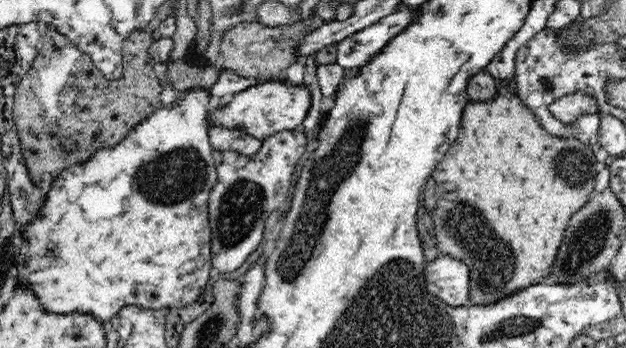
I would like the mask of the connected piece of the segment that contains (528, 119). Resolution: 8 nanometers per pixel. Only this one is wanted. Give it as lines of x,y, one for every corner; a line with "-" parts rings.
514,79
508,81
508,82
500,82
499,88
497,89
497,94
488,101
480,102
480,101
470,101
468,104
466,104
466,107
463,111
462,121
460,124
460,131
458,134
458,137
456,138
456,141
448,148
448,151
446,152
446,155
444,156
444,159
440,161
438,165
436,165
436,169
434,169
433,174
431,175
435,179
435,189
437,193
437,207
432,211
431,217
434,221
434,227
435,227
435,235
436,235
436,243
437,249
441,255
448,255
452,256
454,259
460,260
464,262
469,267
470,272
470,289
469,289
469,299
466,301
466,307
468,305
488,305
488,304
494,304
495,301
498,300
504,300
507,299
508,296
511,296
514,293
514,289
524,289
528,286
534,285
534,283
541,283
538,281
538,279
546,279
546,282
548,278
545,278
548,273
550,273
550,269
552,265
555,264
555,257
556,254
559,252
559,247
561,244
561,241
563,239
562,235
564,235
564,231
566,231
566,228
569,226
570,217
572,217
580,208
587,205
589,200
589,195
592,193
592,191
595,190
595,177
597,176
597,172
599,170
599,165
595,160
594,154
592,153
592,148
589,145
586,145
578,140
573,140
572,138
564,139
559,138
556,136
552,136
552,134
548,133
542,126
540,125
540,122
536,119
536,116
534,116
534,113
528,109
528,106
524,104
524,101
522,101
515,90
514,94
508,93
508,85
510,83
514,83

